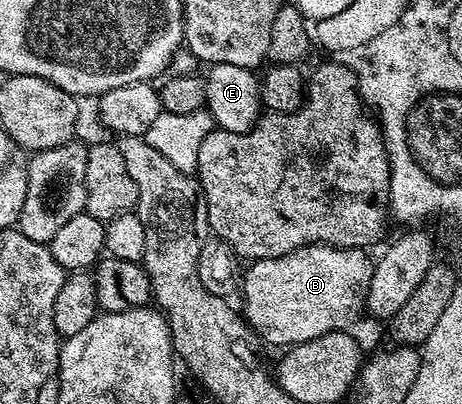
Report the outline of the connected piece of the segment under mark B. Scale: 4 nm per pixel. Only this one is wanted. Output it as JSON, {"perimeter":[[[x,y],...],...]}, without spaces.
{"perimeter":[[[305,245],[302,249],[292,251],[288,255],[280,255],[279,257],[269,257],[268,259],[260,259],[251,264],[251,269],[245,270],[244,276],[240,281],[240,298],[242,297],[241,312],[244,314],[250,328],[258,334],[259,338],[267,346],[282,345],[281,347],[289,347],[299,345],[308,339],[316,339],[320,335],[328,335],[335,331],[342,331],[357,321],[360,314],[366,307],[366,296],[368,295],[368,283],[372,283],[372,271],[374,270],[374,261],[369,257],[366,249],[337,249],[335,245]]]}

